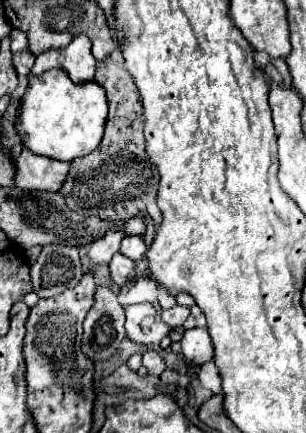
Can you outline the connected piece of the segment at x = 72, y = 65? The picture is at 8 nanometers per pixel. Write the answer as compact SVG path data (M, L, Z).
M79 34L69 46L57 50L59 68L63 68L73 82L87 82L94 78L96 60L91 52L91 44L87 36Z

